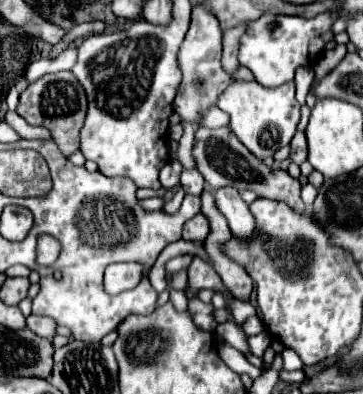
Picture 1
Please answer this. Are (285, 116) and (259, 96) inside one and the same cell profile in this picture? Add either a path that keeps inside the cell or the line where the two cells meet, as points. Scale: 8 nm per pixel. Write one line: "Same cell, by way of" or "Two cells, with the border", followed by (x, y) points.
Same cell, by way of (273, 103)

